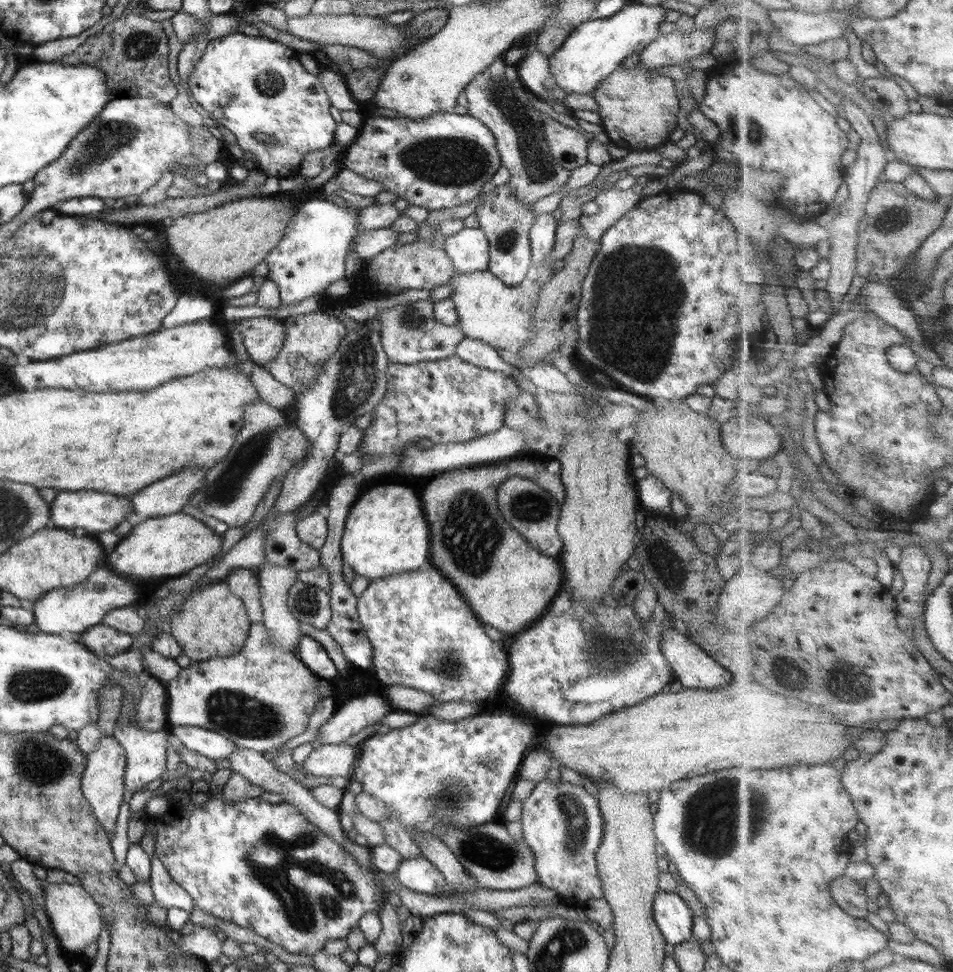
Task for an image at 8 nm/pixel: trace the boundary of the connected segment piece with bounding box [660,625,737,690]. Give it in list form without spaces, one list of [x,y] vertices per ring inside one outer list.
[[[679,625],[668,627],[661,634],[661,650],[663,657],[672,667],[675,680],[684,688],[696,688],[702,690],[718,690],[722,686],[728,686],[737,677],[733,676],[723,666],[720,666],[703,648],[692,642]]]

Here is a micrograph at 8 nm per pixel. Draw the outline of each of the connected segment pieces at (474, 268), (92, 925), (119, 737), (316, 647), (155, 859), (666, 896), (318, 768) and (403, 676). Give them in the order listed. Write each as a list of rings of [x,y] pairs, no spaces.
[[[464,227],[444,241],[444,250],[460,274],[474,274],[489,268],[489,240],[480,228]]]
[[[43,880],[44,906],[46,915],[52,923],[53,934],[62,948],[62,952],[80,956],[84,949],[96,942],[102,931],[103,921],[100,906],[92,896],[82,888],[74,884],[49,884]]]
[[[134,725],[116,727],[113,732],[115,739],[124,747],[126,766],[124,773],[125,790],[140,790],[148,782],[160,778],[167,770],[167,750],[169,745],[169,728],[155,731],[140,731]]]
[[[304,634],[297,643],[297,657],[318,679],[337,678],[337,666],[315,638]]]
[[[156,852],[151,857],[150,888],[153,892],[154,903],[160,908],[179,908],[188,913],[196,908],[190,894],[179,886],[168,874],[168,869],[162,864]]]
[[[659,891],[652,912],[656,925],[668,943],[678,945],[693,939],[694,913],[677,893]]]
[[[346,743],[325,744],[316,746],[303,762],[308,776],[353,778],[353,770],[359,748]]]
[[[432,564],[420,568],[418,570],[408,571],[405,573],[387,576],[386,578],[377,578],[370,580],[366,592],[357,596],[357,613],[362,623],[364,632],[366,632],[373,648],[373,669],[374,674],[378,676],[380,682],[384,682],[384,686],[402,685],[416,690],[424,691],[434,700],[440,703],[448,702],[484,702],[492,700],[502,690],[504,680],[507,678],[509,670],[509,658],[506,646],[502,642],[496,642],[492,638],[488,638],[488,634],[484,634],[484,626],[482,622],[474,616],[474,612],[468,608],[468,604],[462,600],[462,596],[458,594],[458,590],[454,585],[437,569],[432,568]]]

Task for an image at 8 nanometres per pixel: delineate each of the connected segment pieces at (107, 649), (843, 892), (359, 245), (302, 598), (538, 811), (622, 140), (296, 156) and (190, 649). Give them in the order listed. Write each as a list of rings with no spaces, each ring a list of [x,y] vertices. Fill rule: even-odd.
[[[105,625],[93,626],[76,637],[90,652],[102,657],[128,651],[135,647],[135,637]]]
[[[847,875],[836,879],[832,884],[832,892],[836,902],[850,915],[862,919],[867,919],[870,916],[868,892],[858,884],[856,879]]]
[[[392,227],[365,230],[351,241],[348,251],[358,253],[364,262],[369,261],[373,256],[379,255],[383,250],[394,246],[397,243],[397,234],[397,230]]]
[[[296,581],[291,586],[287,605],[300,622],[322,630],[330,622],[333,613],[329,592],[304,581]]]
[[[546,778],[523,800],[520,820],[523,837],[535,856],[536,883],[554,890],[560,902],[570,907],[584,908],[588,900],[602,898],[595,859],[604,828],[598,799],[583,786]]]
[[[642,63],[620,66],[618,71],[603,78],[591,95],[597,102],[597,112],[602,120],[602,129],[610,142],[631,151],[655,150],[669,141],[670,134],[677,128],[678,97],[675,80],[652,74],[652,69]]]
[[[235,32],[212,39],[204,48],[204,53],[186,85],[196,102],[236,136],[240,148],[254,154],[254,161],[250,166],[258,168],[267,176],[276,176],[279,179],[296,176],[302,157],[307,152],[322,150],[335,143],[337,123],[330,115],[331,102],[320,79],[306,71],[299,60],[298,52],[264,35],[249,36]],[[255,132],[268,134],[276,138],[278,143],[262,143],[254,137]]]
[[[225,581],[194,587],[169,614],[171,635],[193,661],[238,654],[249,633],[251,620],[246,607]]]

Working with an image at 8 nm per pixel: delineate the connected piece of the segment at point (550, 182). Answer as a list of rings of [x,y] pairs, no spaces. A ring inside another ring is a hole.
[[[486,69],[472,78],[463,92],[466,94],[466,100],[468,100],[467,109],[469,115],[479,120],[482,124],[485,124],[495,136],[496,148],[501,158],[501,164],[512,174],[510,180],[504,184],[511,188],[513,192],[512,196],[518,197],[520,202],[524,202],[524,204],[533,205],[540,198],[554,194],[567,185],[571,170],[557,163],[552,156],[543,131],[544,114],[530,105],[529,91],[519,79],[512,82],[504,75],[499,81],[496,79],[493,80],[490,69]]]

